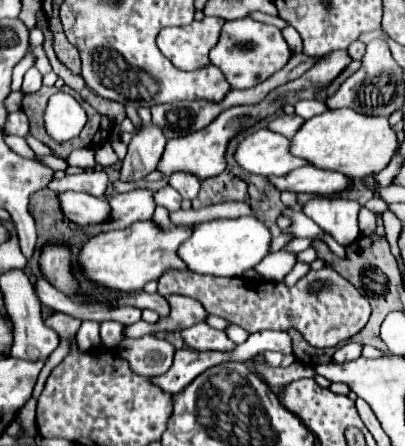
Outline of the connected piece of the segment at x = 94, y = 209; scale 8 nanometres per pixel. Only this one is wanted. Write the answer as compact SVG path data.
M85 192L59 194L63 214L81 226L101 226L111 220L111 206L105 198L89 196Z

